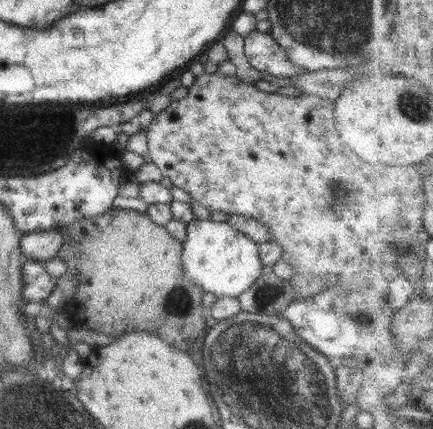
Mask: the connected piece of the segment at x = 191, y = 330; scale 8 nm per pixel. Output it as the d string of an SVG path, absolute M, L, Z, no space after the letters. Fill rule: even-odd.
M111 208L109 211L103 213L103 215L97 215L93 217L87 217L87 219L81 219L81 221L73 221L73 223L69 223L69 225L63 225L62 228L56 228L53 230L59 235L63 236L63 238L67 238L67 243L63 243L60 248L57 250L56 259L63 262L65 264L65 268L67 268L66 273L71 275L73 281L75 281L75 293L73 298L69 299L69 303L65 305L65 309L63 308L63 313L69 313L69 317L71 317L72 328L77 329L79 327L83 327L83 329L91 329L91 331L97 331L97 333L127 333L127 331L157 331L157 333L161 333L161 335L169 335L169 337L173 337L173 339L169 339L169 341L179 341L179 343L175 343L177 347L181 347L181 349L187 349L201 333L203 333L203 329L205 329L204 322L204 312L201 310L201 296L203 292L197 286L190 284L186 281L186 275L181 268L181 257L180 253L182 250L182 244L179 244L175 239L172 239L164 227L155 226L147 217L147 215L143 215L133 209L127 209L127 213L125 211L121 211L119 208L113 208L113 255L109 255L109 247L111 247ZM183 285L187 285L189 287L189 291L177 291L179 287L183 287Z

